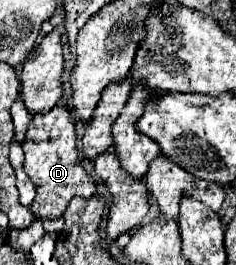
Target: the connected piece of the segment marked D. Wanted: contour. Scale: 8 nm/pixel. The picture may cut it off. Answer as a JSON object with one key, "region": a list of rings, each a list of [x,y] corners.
{"region":[[[57,104],[47,114],[33,114],[23,140],[23,150],[27,158],[27,174],[37,188],[35,204],[31,206],[37,218],[49,218],[49,220],[59,218],[63,216],[73,196],[91,198],[95,194],[97,184],[81,166],[77,152],[75,120],[65,104]]]}

